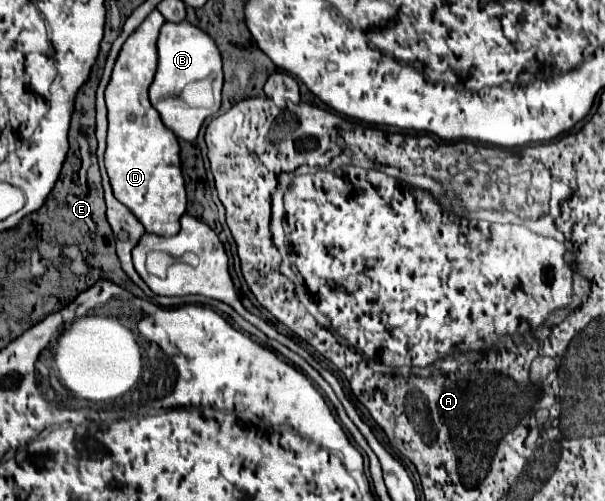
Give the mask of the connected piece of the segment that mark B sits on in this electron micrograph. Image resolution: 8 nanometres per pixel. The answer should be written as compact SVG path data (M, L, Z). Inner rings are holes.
M182 21L176 25L164 23L160 29L160 37L158 37L158 71L156 71L154 83L150 85L150 101L152 101L154 109L160 113L164 125L170 131L174 131L178 139L196 141L204 119L214 115L220 109L222 85L224 85L222 57L220 57L220 51L216 47L214 39L206 31L200 31L200 27L192 25L190 21ZM206 77L212 79L216 103L212 109L194 109L182 99L182 89L188 83L206 79Z

